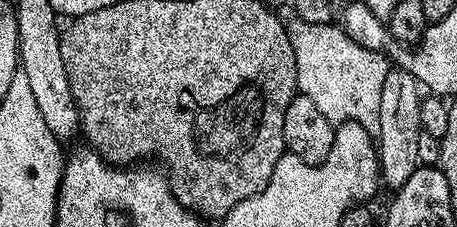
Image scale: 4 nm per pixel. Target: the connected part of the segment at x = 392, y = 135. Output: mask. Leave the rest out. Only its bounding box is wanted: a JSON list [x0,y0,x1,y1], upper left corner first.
[377,70,421,190]

